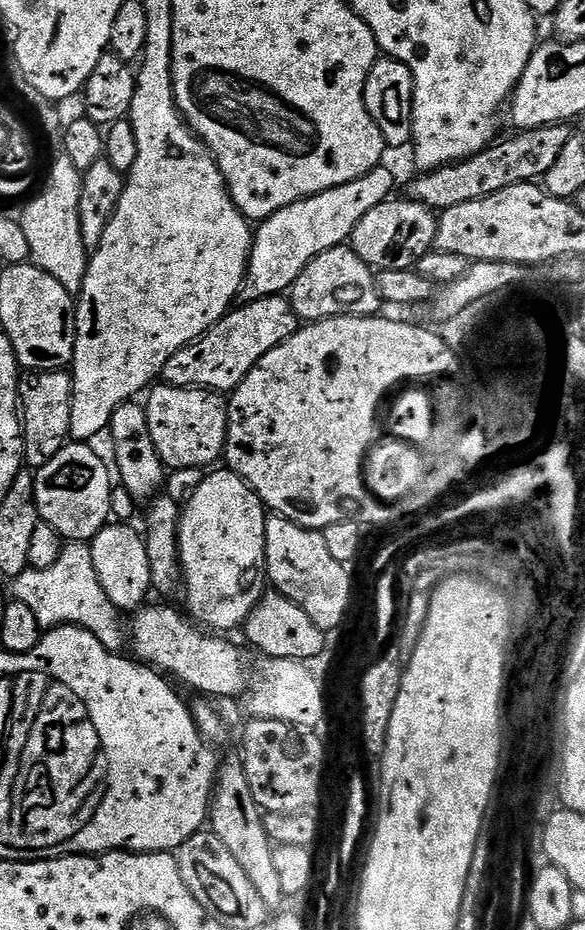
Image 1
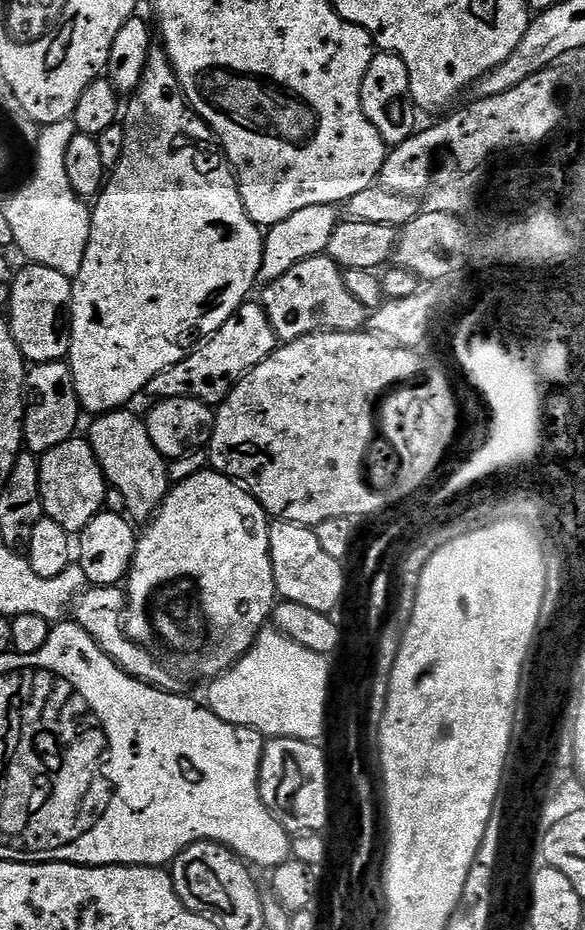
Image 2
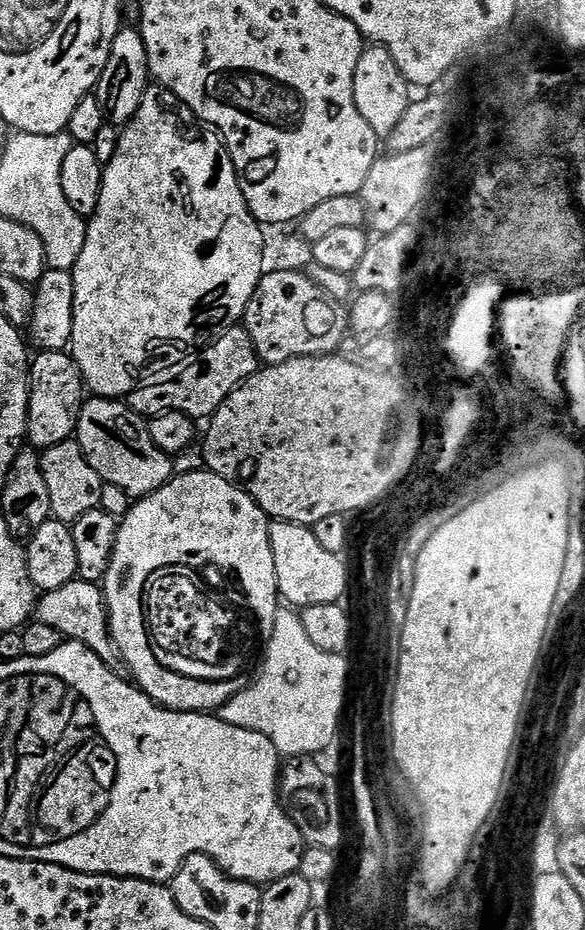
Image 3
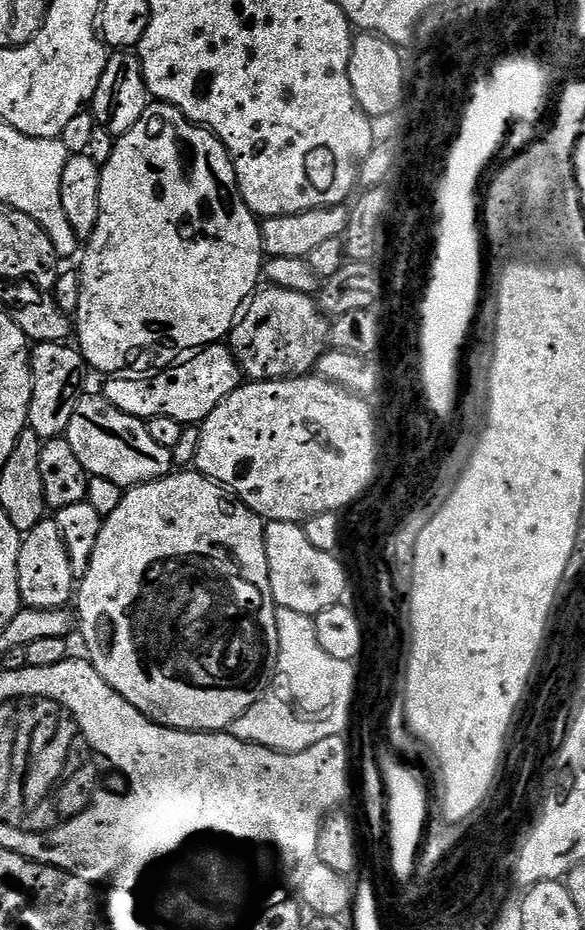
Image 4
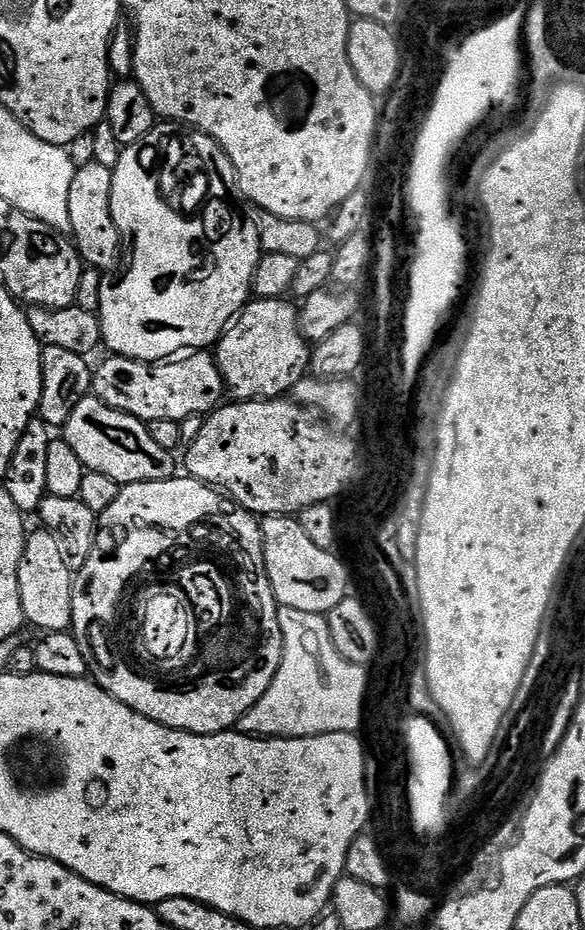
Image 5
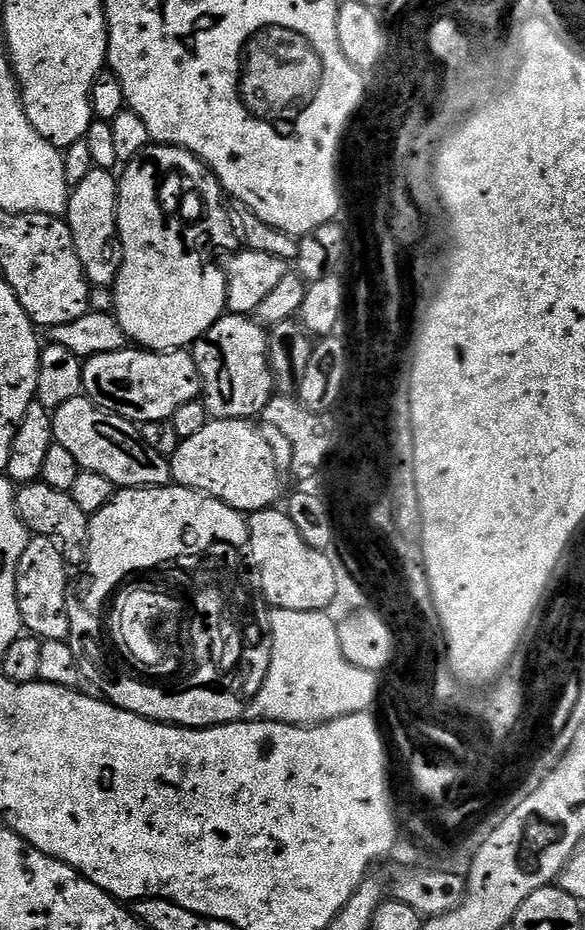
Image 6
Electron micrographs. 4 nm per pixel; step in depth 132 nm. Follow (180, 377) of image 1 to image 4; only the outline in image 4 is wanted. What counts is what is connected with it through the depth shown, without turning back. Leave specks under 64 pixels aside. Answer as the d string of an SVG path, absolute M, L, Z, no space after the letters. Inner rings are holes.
M227 343L210 344L189 355L183 362L155 374L121 374L111 377L102 389L104 399L118 410L139 420L149 421L161 416L174 418L185 426L199 425L242 383L240 363Z

